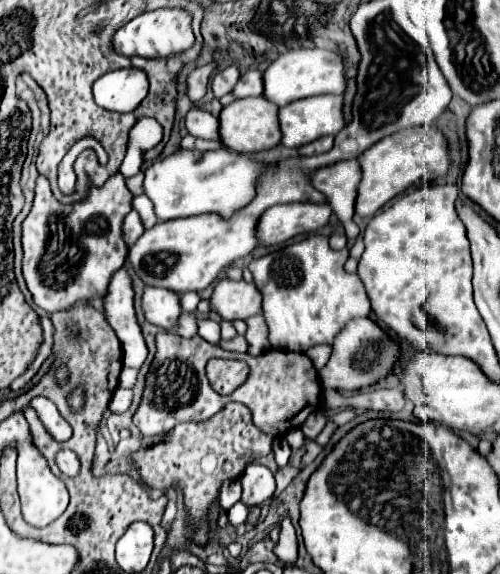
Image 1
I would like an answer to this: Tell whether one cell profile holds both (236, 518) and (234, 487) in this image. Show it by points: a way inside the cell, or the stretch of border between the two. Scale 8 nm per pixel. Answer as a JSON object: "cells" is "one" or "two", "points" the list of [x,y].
{"cells":"two","points":[[224,513],[227,510],[229,510],[229,508],[231,508],[233,504],[236,504],[241,499]]}

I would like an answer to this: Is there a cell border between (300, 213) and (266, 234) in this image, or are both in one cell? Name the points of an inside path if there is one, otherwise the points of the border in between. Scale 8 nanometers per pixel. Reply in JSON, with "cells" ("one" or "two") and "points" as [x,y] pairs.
{"cells":"one","points":[[279,214]]}

